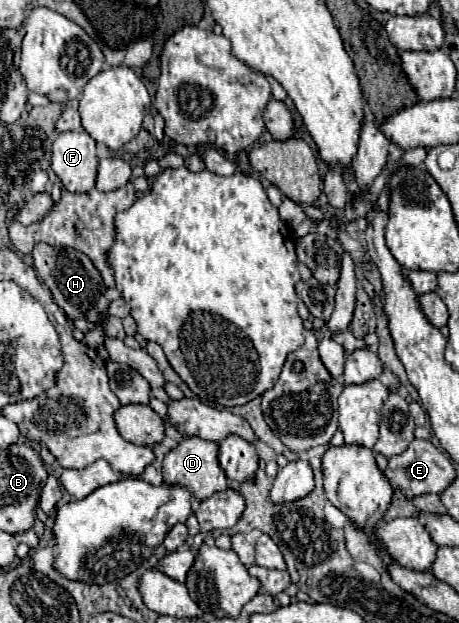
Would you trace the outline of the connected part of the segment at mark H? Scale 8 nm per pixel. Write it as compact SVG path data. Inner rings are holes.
M39 242L39 244L35 244L31 254L33 254L33 266L39 272L39 276L43 278L43 282L49 286L57 306L61 306L71 320L85 318L89 324L93 324L93 328L87 330L83 342L89 348L97 348L103 342L101 324L103 324L103 320L107 316L107 308L109 308L109 300L105 298L107 286L103 284L101 272L93 266L93 262L81 250L75 250L75 248L53 248L45 242Z

